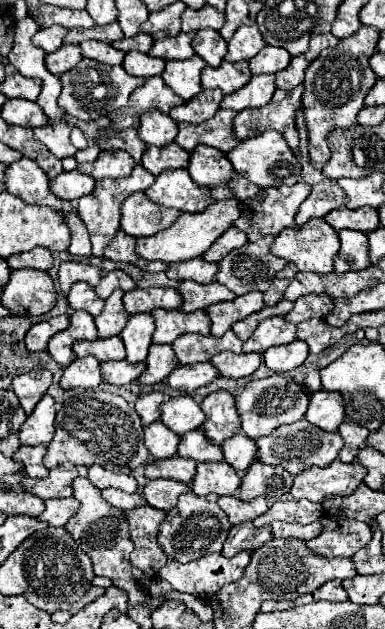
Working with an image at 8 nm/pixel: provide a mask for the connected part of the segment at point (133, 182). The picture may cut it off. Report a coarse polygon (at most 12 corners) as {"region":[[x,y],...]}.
{"region":[[134,166],[128,178],[100,180],[78,200],[92,242],[102,250],[120,228],[128,194],[146,190],[154,176]]}

